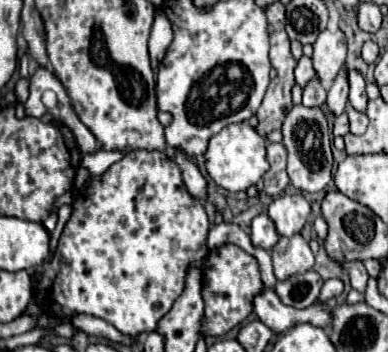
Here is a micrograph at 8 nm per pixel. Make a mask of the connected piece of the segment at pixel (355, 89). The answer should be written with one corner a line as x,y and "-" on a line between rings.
351,68
351,70
347,70
347,80
349,80
349,102
351,102
351,106
359,112
365,112
367,110
365,78
361,76
359,70

